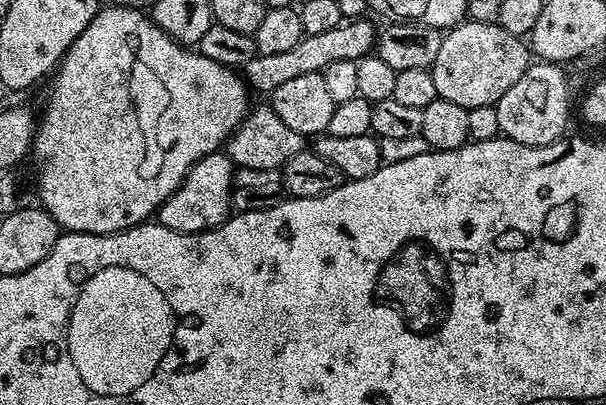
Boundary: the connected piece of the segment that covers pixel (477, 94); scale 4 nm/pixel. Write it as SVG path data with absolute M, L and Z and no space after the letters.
M457 23L444 35L442 49L430 68L434 89L439 98L454 101L454 105L472 108L495 105L500 98L527 73L530 47L519 35L502 29L499 23Z

